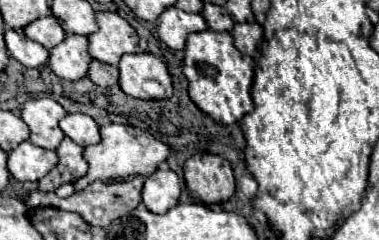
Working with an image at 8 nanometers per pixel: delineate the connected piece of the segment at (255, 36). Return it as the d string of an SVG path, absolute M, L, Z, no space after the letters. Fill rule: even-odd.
M257 22L235 24L235 30L231 34L233 34L237 50L247 56L253 56L257 46L263 42L263 28Z

